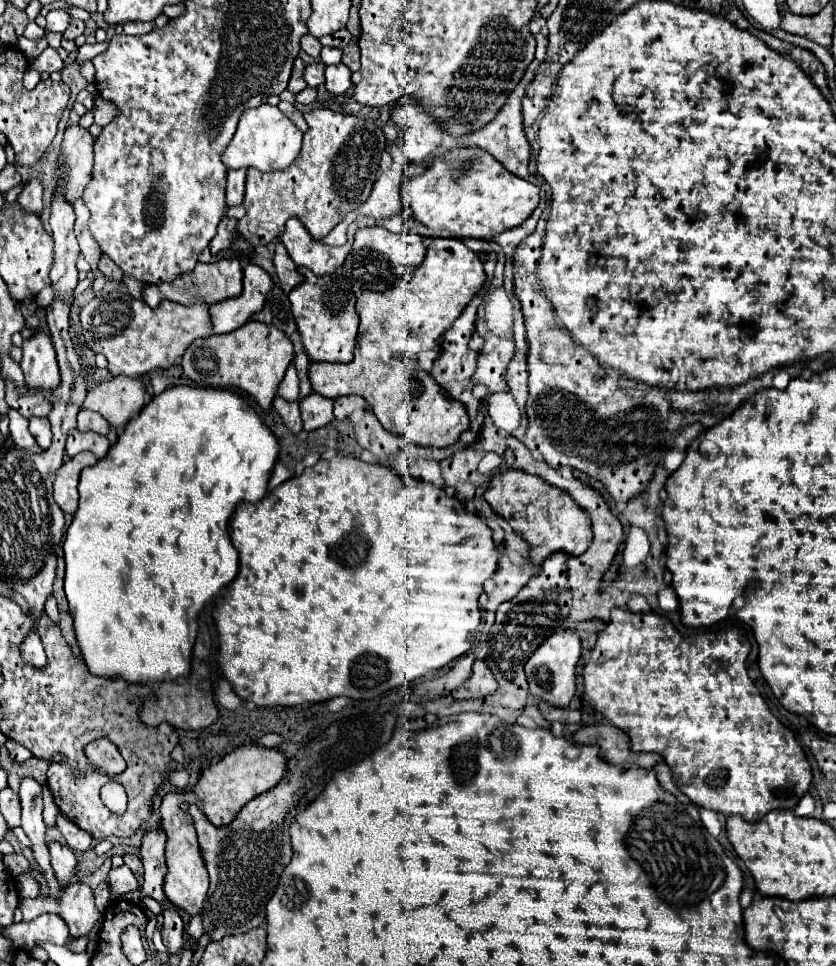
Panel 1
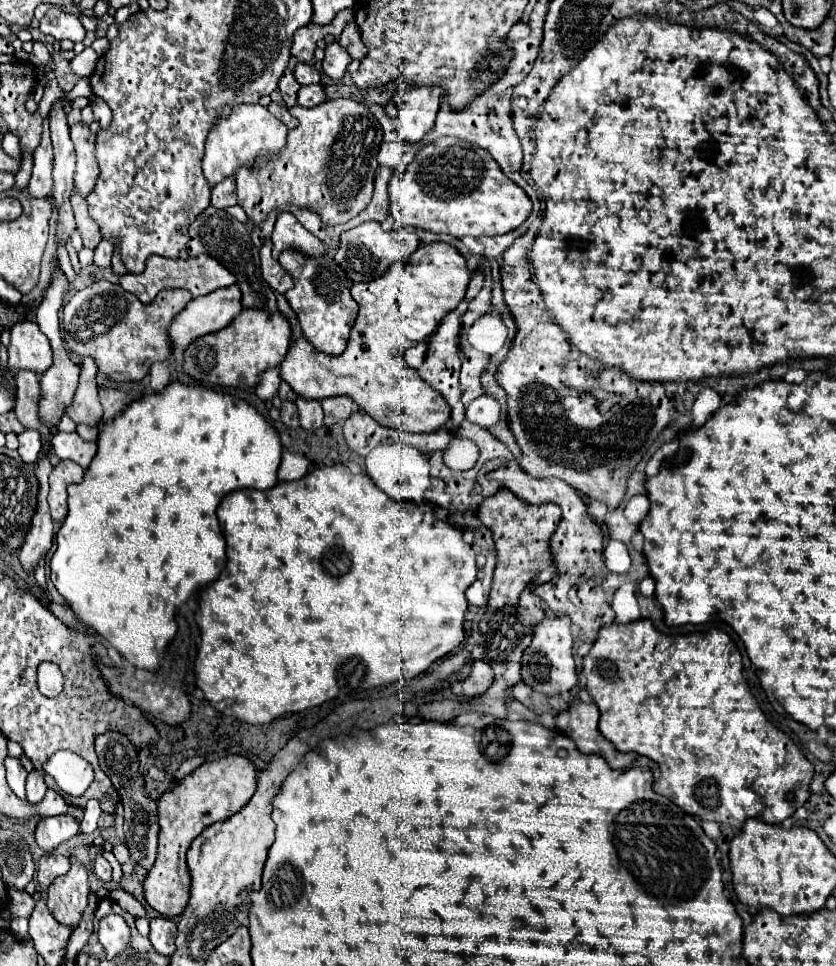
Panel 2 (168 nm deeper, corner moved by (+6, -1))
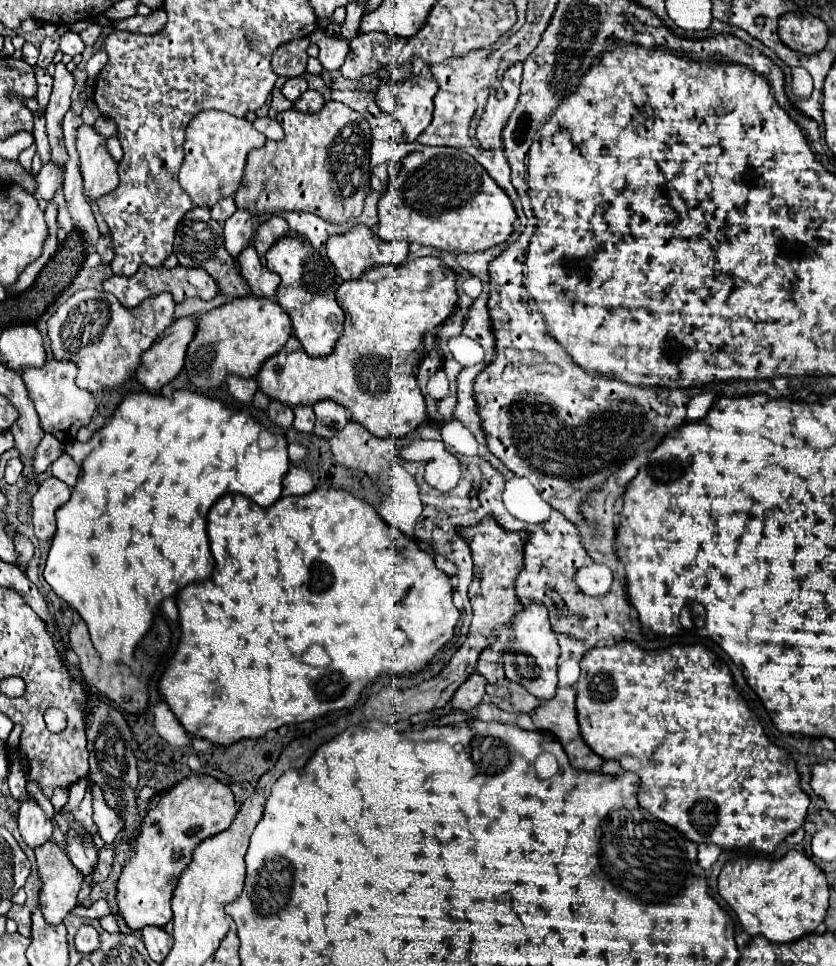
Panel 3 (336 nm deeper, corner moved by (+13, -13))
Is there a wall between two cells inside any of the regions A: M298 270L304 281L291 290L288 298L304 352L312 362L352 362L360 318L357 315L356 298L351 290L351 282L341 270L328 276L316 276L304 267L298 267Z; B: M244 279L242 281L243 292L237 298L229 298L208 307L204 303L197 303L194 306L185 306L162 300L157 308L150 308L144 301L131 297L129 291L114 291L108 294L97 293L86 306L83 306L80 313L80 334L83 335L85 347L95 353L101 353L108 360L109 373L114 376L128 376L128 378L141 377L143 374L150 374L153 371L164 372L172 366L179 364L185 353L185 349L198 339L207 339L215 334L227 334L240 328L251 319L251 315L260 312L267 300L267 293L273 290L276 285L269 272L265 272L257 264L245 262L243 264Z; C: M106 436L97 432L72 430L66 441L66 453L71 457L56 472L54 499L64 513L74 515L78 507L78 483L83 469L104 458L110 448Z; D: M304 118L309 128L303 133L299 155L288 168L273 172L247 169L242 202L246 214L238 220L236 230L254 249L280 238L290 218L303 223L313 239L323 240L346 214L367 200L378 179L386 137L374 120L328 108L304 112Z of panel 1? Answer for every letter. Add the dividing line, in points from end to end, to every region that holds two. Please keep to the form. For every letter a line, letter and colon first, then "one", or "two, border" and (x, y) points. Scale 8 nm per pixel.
A: one
B: two, border (209, 307), (209, 321), (213, 334)
C: two, border (71, 457), (87, 450), (92, 452), (97, 459)
D: one

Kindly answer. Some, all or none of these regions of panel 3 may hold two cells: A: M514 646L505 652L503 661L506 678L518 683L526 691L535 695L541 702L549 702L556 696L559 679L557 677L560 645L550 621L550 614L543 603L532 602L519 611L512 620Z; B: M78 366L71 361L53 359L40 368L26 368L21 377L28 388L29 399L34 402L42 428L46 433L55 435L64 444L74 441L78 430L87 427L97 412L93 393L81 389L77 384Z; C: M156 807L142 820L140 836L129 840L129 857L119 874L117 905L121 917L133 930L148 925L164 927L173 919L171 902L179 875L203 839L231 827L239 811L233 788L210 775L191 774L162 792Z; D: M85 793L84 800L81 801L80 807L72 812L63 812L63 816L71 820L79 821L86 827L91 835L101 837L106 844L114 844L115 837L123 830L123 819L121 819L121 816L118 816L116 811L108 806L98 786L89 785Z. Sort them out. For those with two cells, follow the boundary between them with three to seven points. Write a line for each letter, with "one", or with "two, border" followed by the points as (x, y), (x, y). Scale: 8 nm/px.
A: one
B: one
C: one
D: two, border (91, 785), (93, 797), (92, 818), (99, 835)

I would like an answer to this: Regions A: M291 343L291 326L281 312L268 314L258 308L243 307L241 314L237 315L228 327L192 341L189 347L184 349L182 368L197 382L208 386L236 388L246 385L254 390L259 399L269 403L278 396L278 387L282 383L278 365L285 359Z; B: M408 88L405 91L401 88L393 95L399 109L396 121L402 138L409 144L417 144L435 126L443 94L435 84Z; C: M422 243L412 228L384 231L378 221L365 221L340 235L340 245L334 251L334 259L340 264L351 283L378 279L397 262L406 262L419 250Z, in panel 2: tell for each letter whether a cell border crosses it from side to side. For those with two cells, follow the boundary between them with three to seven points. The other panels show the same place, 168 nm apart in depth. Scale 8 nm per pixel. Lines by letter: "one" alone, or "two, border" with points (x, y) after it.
A: two, border (277, 367), (267, 368), (258, 377), (253, 389)
B: one
C: one

